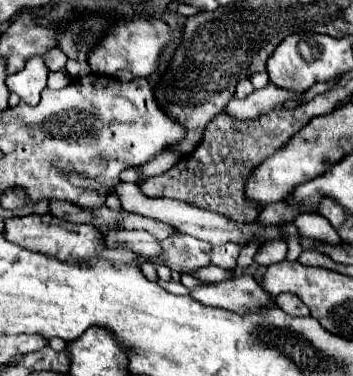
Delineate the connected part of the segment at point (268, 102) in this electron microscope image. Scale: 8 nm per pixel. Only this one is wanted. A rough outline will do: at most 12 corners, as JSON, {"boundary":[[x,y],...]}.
{"boundary":[[273,83],[245,99],[233,97],[227,115],[251,121],[281,109],[287,99],[299,101]]}

